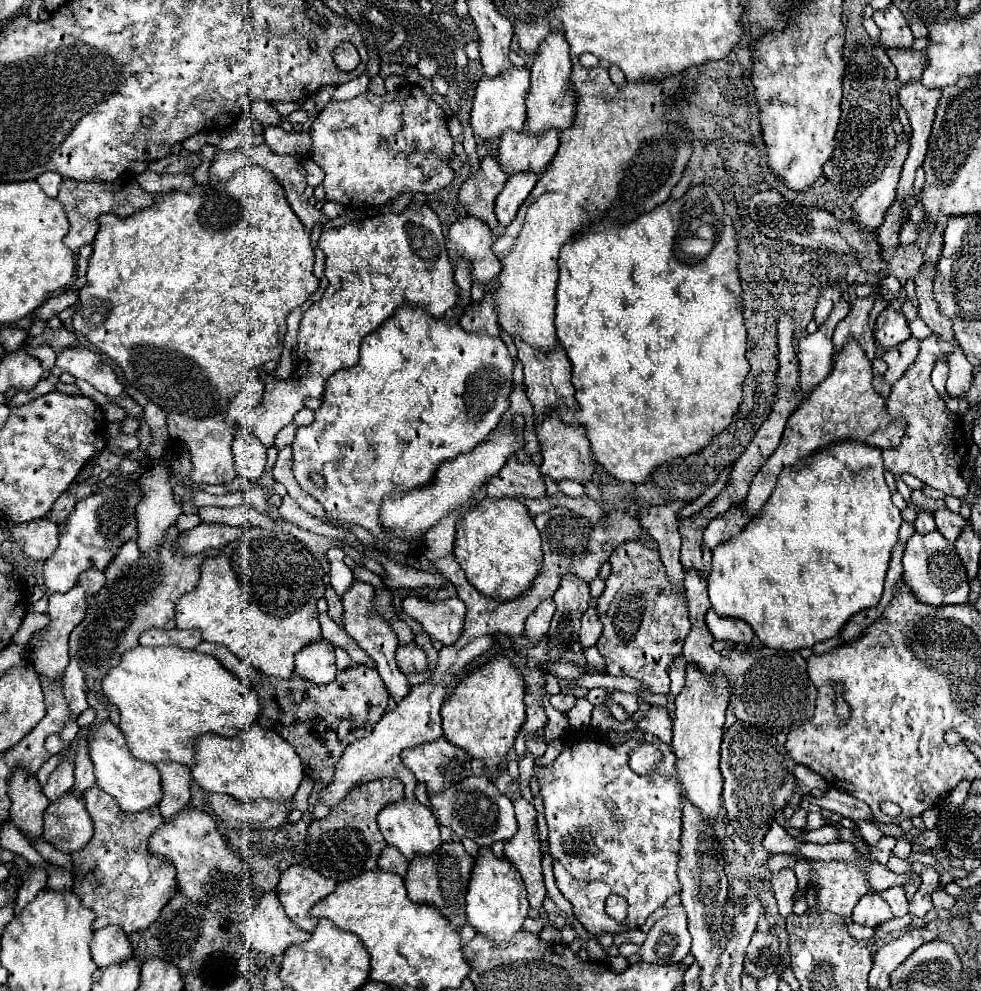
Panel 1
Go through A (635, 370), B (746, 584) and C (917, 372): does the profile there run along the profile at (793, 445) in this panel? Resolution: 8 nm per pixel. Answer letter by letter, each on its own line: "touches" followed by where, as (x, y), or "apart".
A: apart
B: touches (806, 457)
C: touches (893, 420)

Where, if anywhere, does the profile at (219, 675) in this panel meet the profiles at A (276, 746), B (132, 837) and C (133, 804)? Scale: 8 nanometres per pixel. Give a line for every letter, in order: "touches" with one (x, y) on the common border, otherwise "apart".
A: touches (219, 735)
B: apart
C: touches (130, 751)

